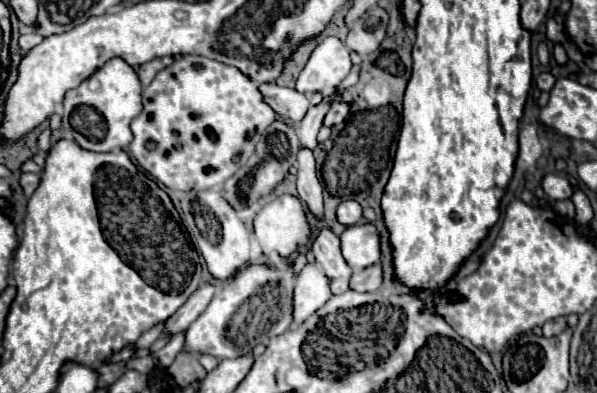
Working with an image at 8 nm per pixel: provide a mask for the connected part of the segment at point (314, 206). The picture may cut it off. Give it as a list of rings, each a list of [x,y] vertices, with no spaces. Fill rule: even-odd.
[[[301,147],[297,153],[297,163],[299,163],[299,173],[297,173],[297,193],[299,199],[307,203],[309,211],[315,217],[321,217],[323,213],[323,187],[317,179],[317,171],[315,171],[315,159],[313,159],[313,151],[307,147]]]

